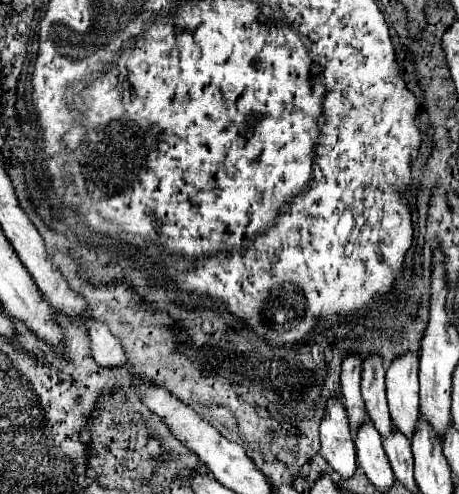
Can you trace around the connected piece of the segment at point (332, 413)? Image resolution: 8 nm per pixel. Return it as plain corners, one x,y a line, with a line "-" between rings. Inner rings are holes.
331,397
327,401
325,415
321,419
321,453
329,461
329,465
341,475
351,477
357,467
353,435
349,429
347,411
343,407
341,397

